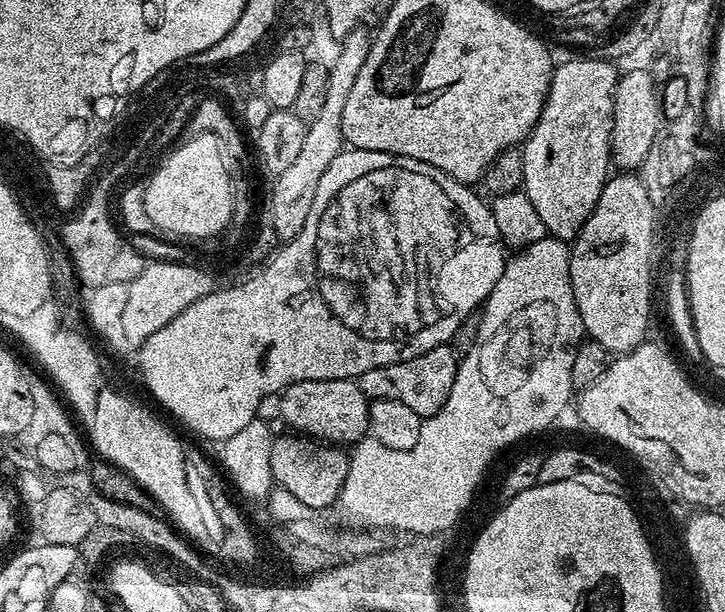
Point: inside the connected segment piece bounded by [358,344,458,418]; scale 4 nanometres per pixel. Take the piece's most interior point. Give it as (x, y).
(423, 383)

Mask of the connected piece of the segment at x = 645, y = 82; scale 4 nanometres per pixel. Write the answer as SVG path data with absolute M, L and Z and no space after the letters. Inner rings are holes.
M632 68L616 81L614 114L612 115L612 158L620 170L639 170L646 160L646 154L653 146L655 135L662 127L661 93L649 69Z

